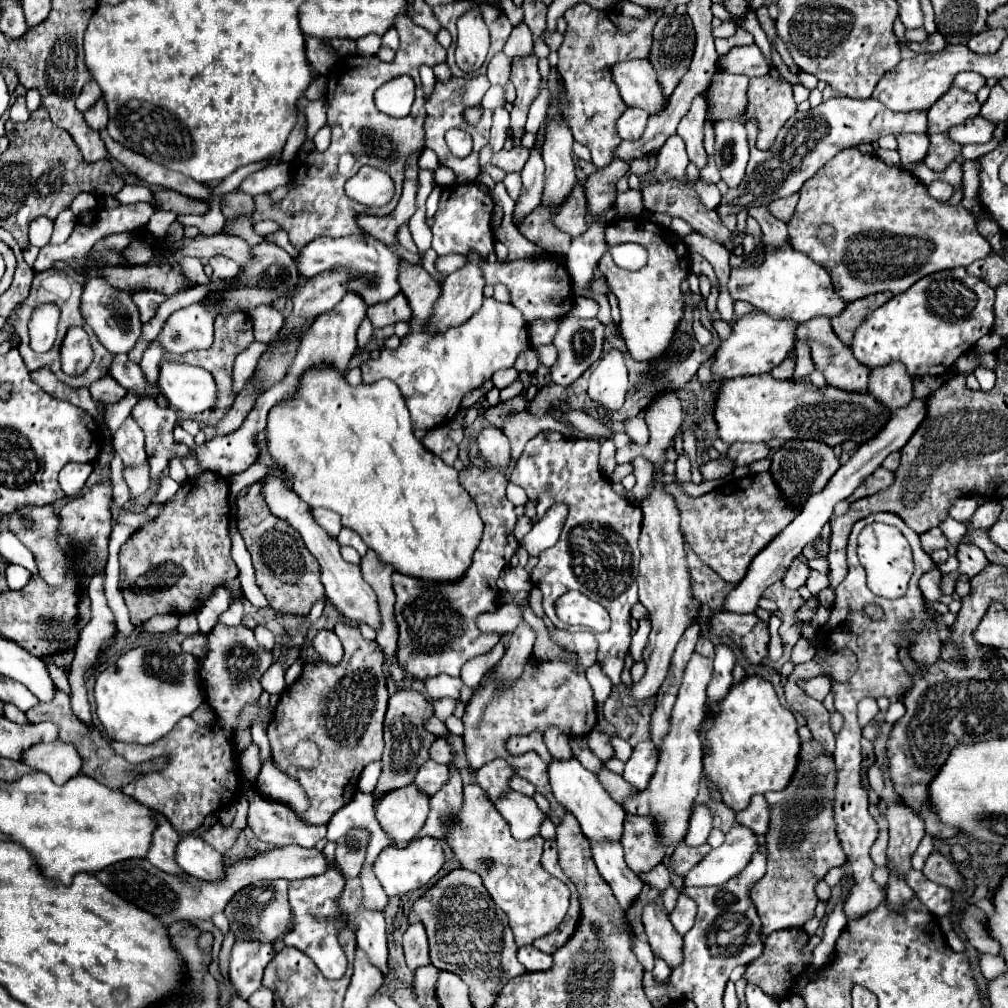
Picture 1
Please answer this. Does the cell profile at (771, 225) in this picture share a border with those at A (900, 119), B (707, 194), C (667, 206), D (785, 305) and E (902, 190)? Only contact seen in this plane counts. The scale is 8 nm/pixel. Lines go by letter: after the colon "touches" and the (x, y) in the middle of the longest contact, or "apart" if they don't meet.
A: touches (757, 206)
B: apart
C: apart
D: touches (774, 249)
E: touches (787, 232)

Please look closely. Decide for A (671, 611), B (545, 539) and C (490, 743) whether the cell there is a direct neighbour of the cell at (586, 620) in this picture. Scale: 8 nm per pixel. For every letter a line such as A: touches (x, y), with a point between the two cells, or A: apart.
A: apart
B: apart
C: touches (587, 629)

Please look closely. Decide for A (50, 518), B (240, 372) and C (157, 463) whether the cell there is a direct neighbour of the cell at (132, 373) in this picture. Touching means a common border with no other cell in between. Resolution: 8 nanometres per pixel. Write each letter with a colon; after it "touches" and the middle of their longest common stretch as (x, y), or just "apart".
A: apart
B: apart
C: touches (147, 397)

